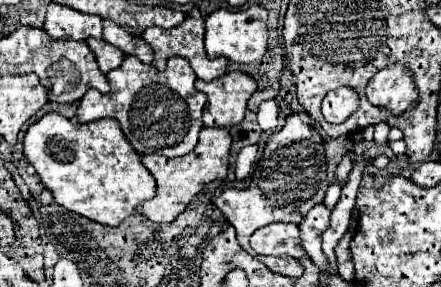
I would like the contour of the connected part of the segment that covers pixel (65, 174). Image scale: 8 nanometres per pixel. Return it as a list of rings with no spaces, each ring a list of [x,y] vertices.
[[[47,112],[27,128],[23,138],[23,152],[27,160],[33,164],[33,168],[37,170],[43,186],[51,190],[57,204],[99,224],[117,226],[129,214],[133,214],[143,200],[155,196],[155,178],[145,170],[139,154],[127,142],[115,118],[95,120],[87,124],[79,124],[79,122],[73,124],[69,118],[63,118],[57,112]]]

